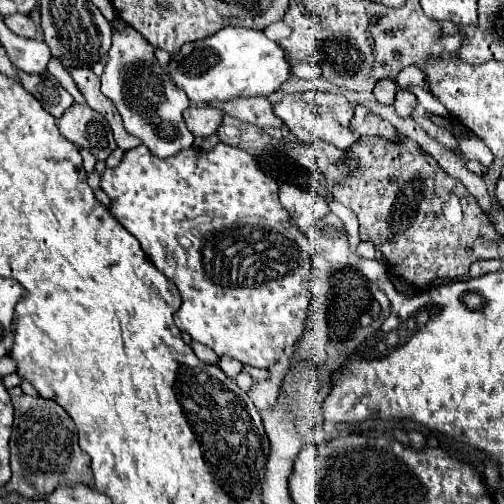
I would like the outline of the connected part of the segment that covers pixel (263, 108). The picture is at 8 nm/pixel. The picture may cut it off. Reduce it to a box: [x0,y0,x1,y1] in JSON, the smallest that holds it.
[214,97,284,129]

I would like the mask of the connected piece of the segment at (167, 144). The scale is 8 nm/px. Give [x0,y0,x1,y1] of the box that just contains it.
[102,23,194,159]

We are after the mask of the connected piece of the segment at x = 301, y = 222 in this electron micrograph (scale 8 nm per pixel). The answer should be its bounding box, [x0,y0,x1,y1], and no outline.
[280,185,330,231]

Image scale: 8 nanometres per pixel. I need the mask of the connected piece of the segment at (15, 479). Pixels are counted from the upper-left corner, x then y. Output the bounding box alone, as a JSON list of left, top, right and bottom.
[2,395,92,499]

